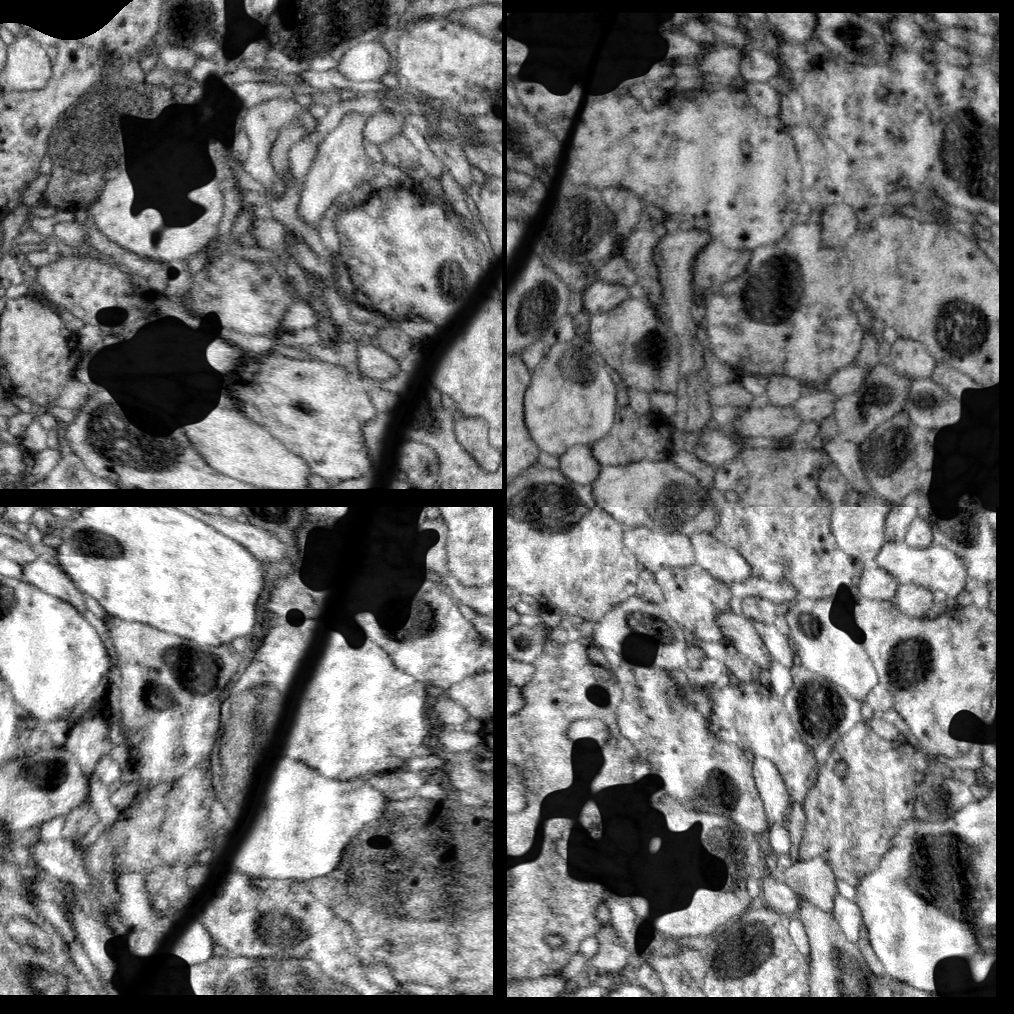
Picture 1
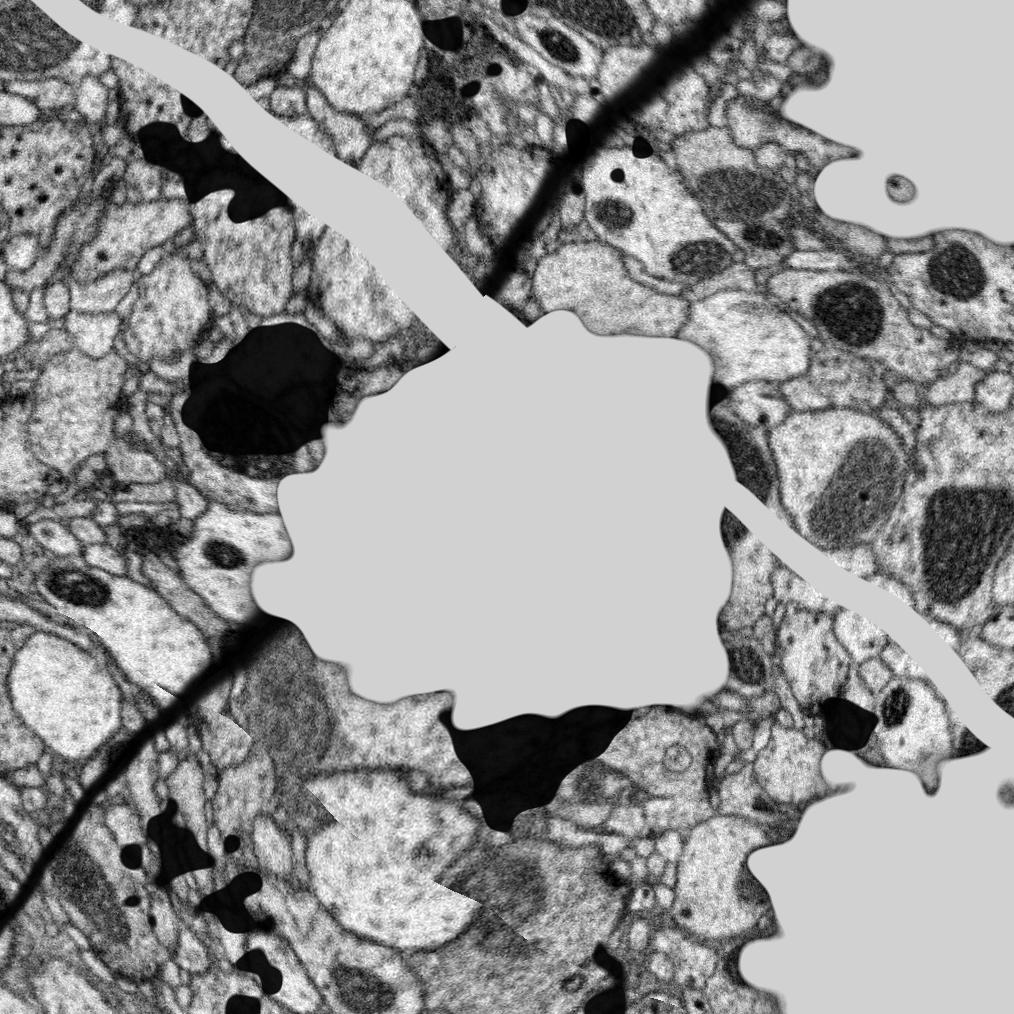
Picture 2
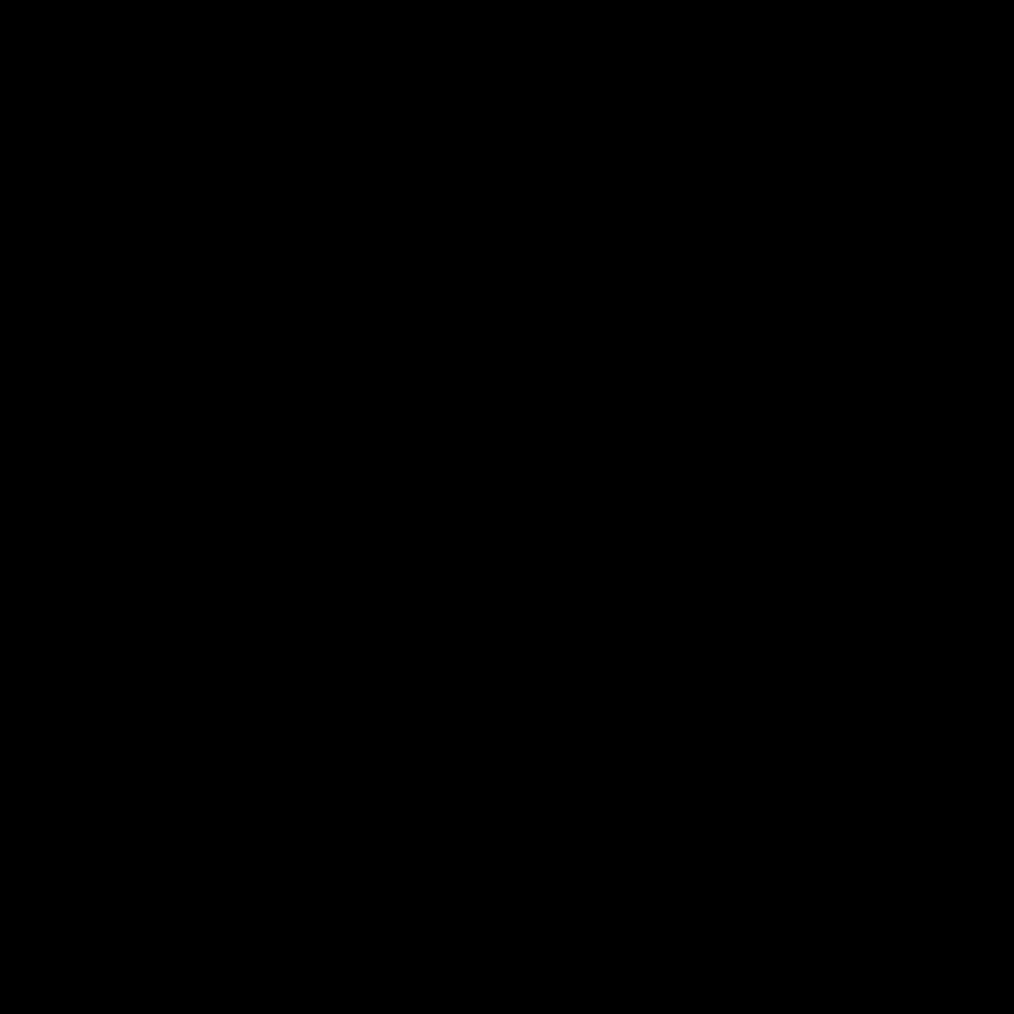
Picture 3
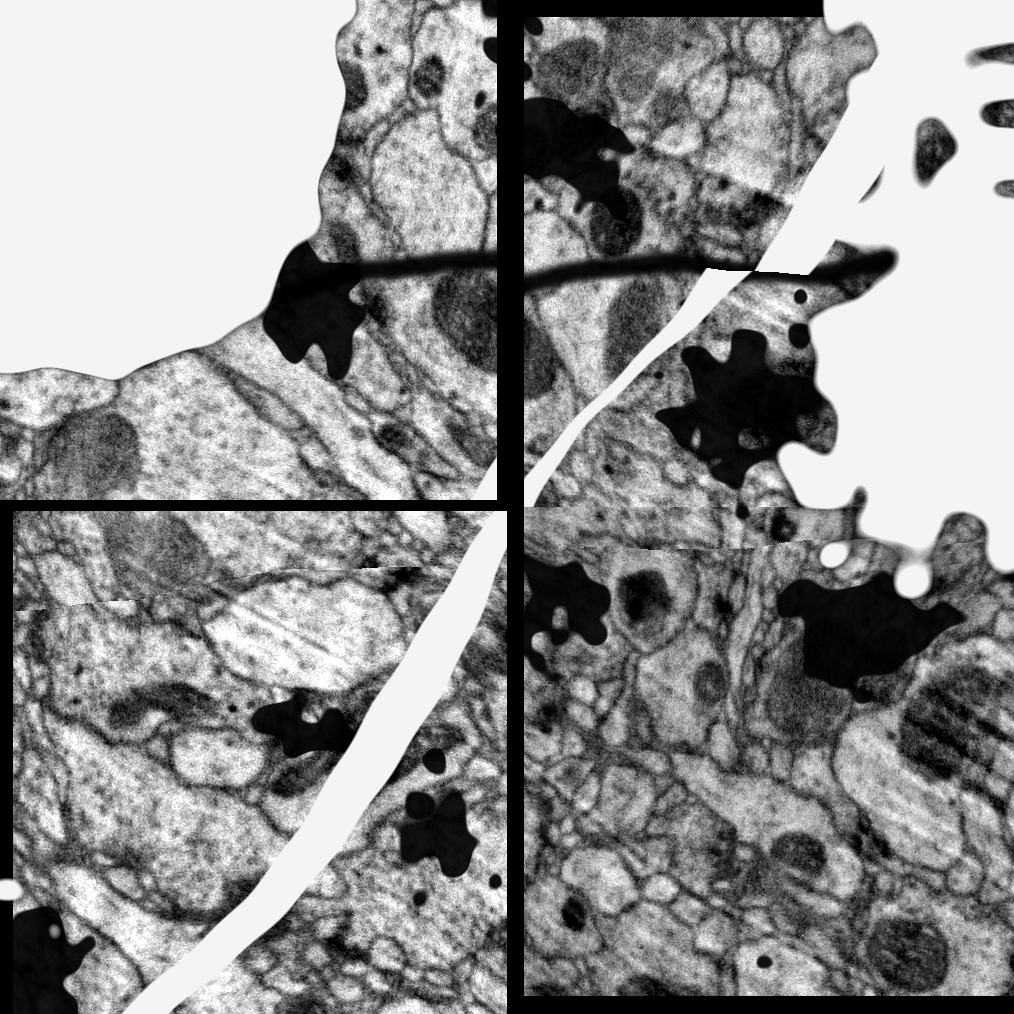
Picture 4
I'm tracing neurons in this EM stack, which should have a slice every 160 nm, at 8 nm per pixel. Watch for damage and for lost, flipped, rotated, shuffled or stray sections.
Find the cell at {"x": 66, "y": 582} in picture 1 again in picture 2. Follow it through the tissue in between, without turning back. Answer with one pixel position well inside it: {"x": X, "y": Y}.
{"x": 104, "y": 557}

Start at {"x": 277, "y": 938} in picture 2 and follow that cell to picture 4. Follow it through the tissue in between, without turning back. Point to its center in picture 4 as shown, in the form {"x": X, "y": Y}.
{"x": 219, "y": 759}

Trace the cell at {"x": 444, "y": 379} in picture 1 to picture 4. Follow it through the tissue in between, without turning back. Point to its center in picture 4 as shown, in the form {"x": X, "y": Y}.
{"x": 435, "y": 200}

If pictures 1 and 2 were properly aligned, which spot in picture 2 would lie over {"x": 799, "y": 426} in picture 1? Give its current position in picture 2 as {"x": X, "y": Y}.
{"x": 992, "y": 391}

